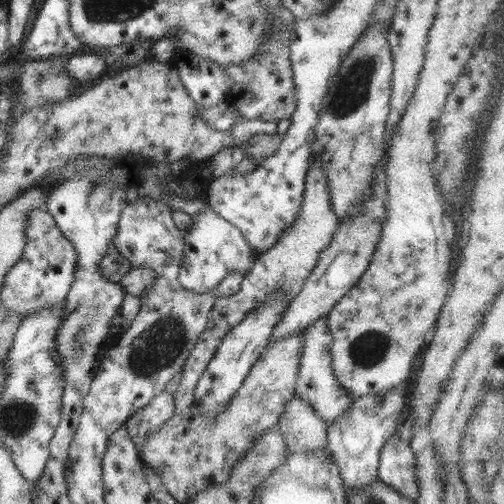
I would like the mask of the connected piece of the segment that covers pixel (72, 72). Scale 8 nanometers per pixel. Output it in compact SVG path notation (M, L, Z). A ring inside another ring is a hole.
M88 50L71 54L65 63L64 70L70 78L90 85L100 79L106 66L100 52Z

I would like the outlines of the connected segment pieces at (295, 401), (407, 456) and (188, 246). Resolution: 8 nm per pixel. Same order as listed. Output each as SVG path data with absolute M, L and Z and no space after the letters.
M294 395L293 399L285 404L285 409L280 414L276 424L276 429L283 434L290 453L322 449L331 455L327 450L327 425L327 422L316 414L312 405L302 400L298 395Z
M398 432L382 447L379 458L379 480L413 503L420 494L415 462L416 457L412 453L410 443L400 439Z
M211 207L202 209L199 214L192 217L193 225L185 233L179 283L186 290L202 294L216 288L230 272L248 274L252 265L258 262L258 258L240 230L215 213Z

